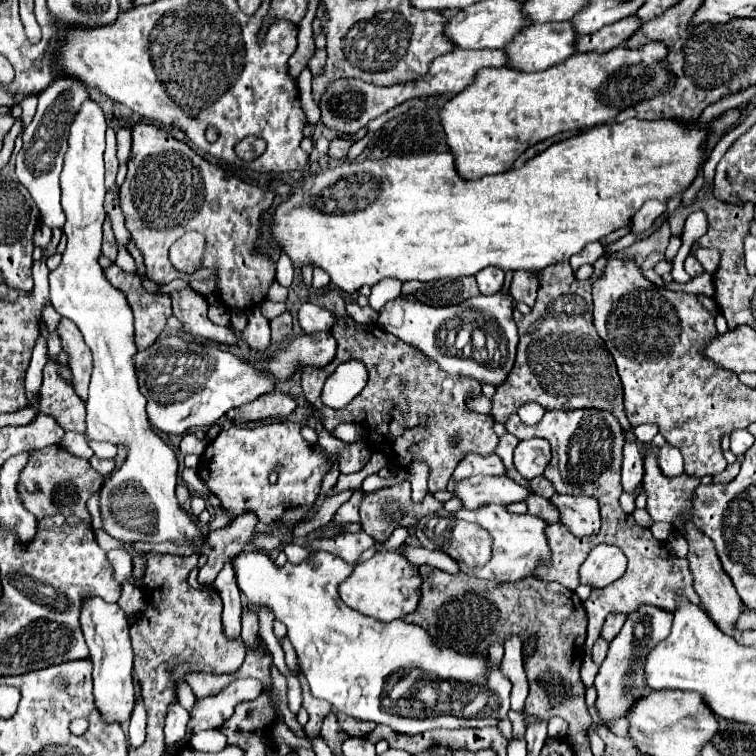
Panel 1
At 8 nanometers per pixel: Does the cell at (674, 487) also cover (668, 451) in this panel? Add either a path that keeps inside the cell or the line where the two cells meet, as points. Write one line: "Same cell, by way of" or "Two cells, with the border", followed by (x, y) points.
Two cells, with the border (659, 447), (656, 460), (662, 474), (673, 478), (685, 473)

